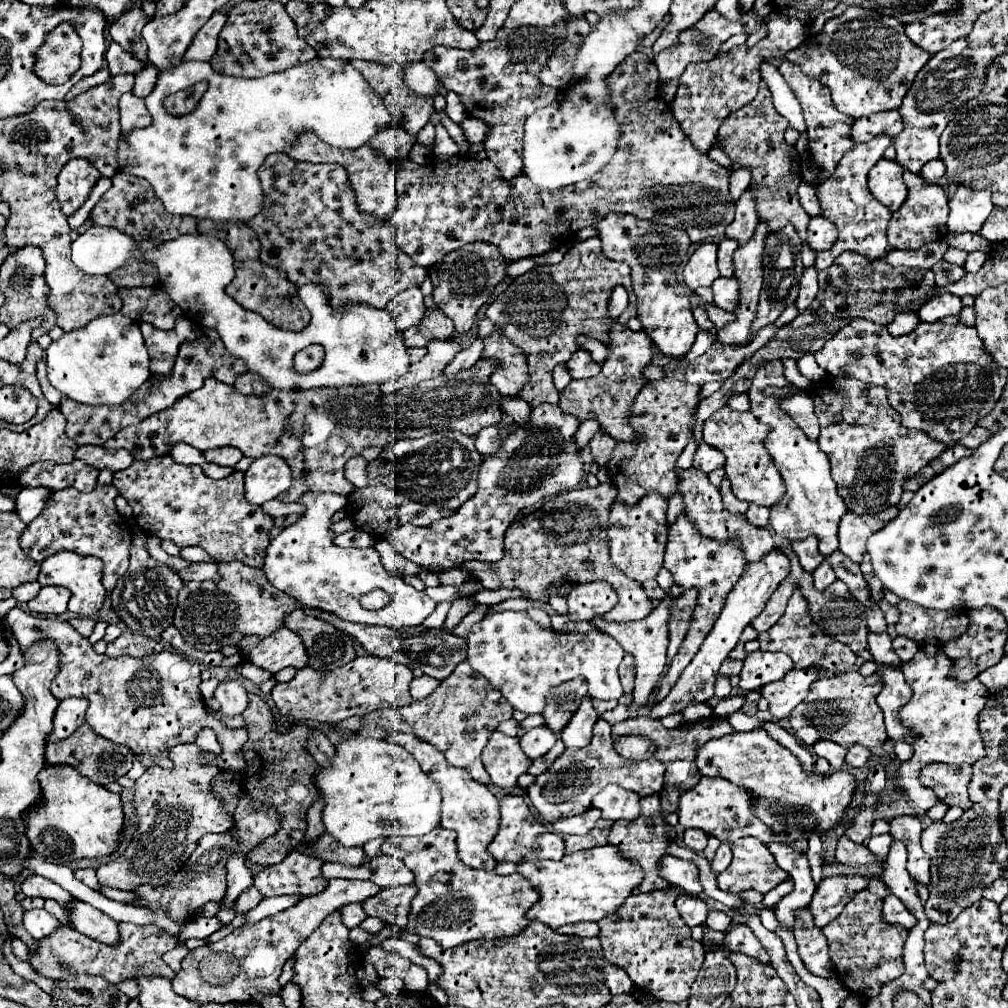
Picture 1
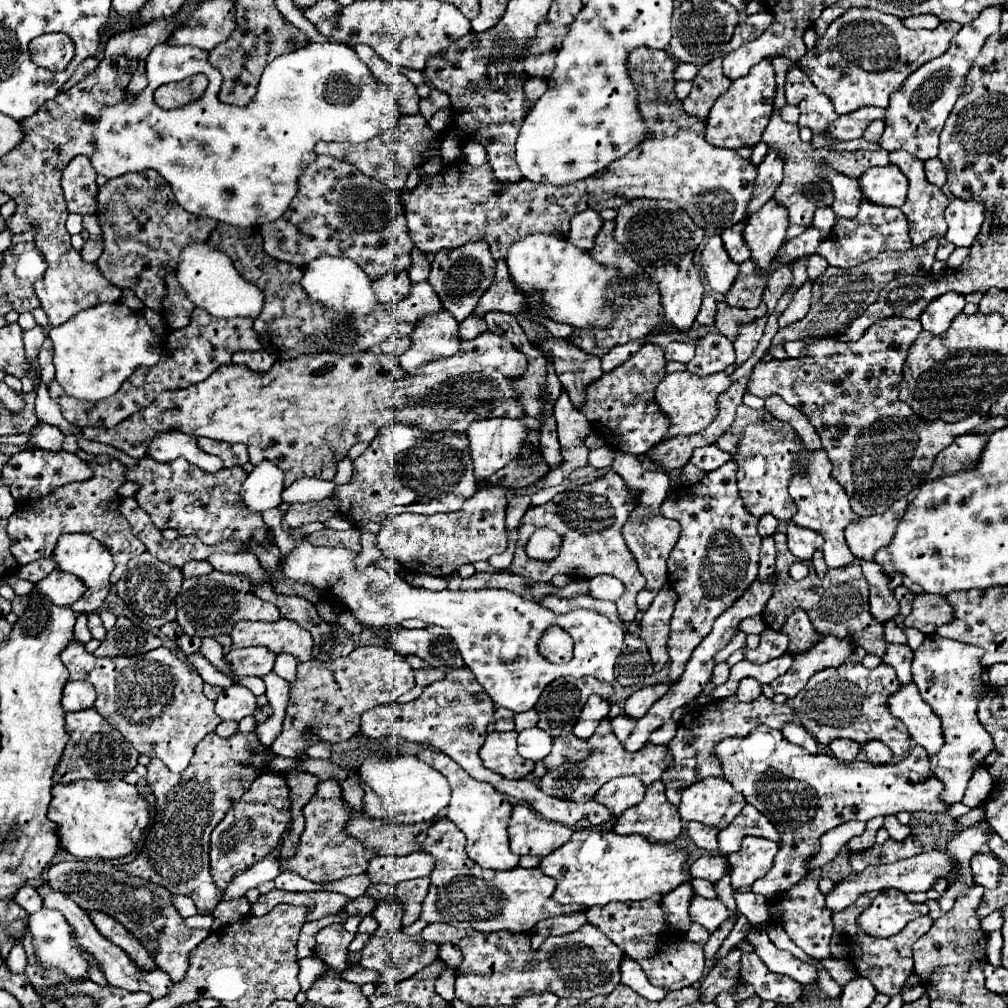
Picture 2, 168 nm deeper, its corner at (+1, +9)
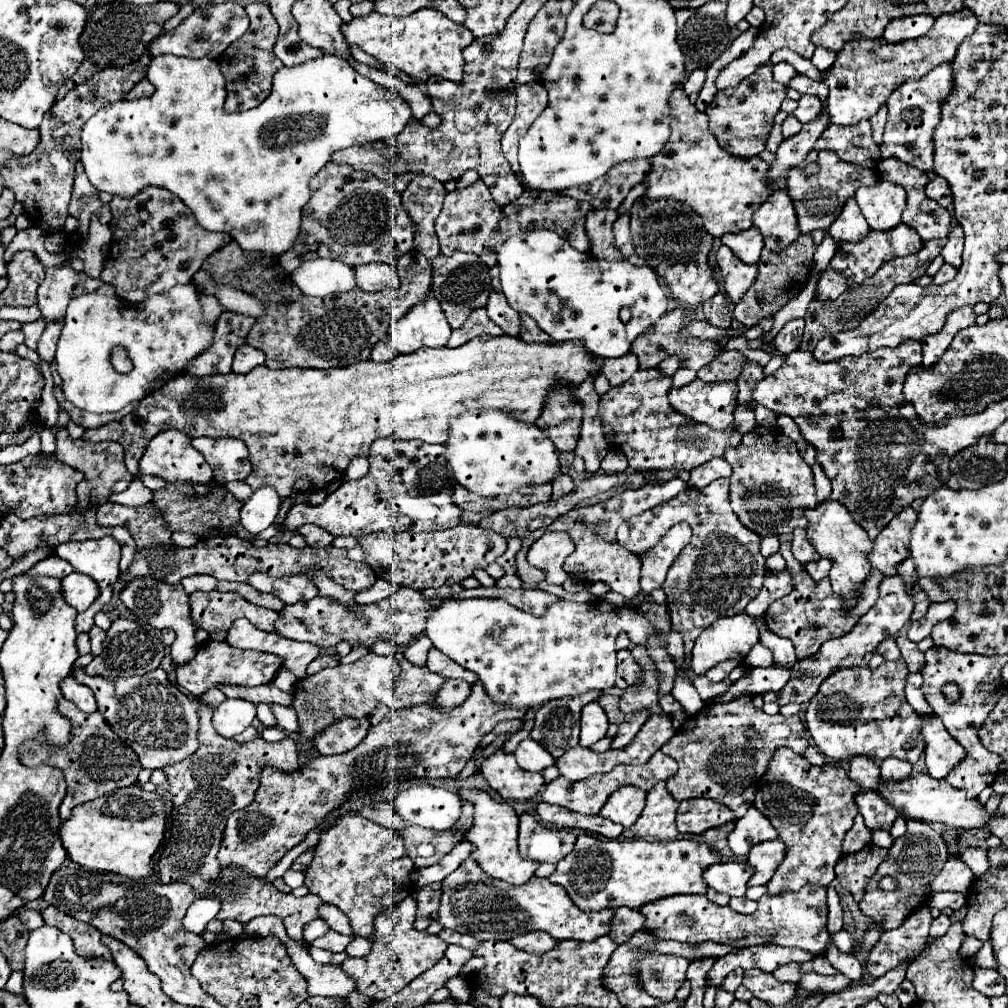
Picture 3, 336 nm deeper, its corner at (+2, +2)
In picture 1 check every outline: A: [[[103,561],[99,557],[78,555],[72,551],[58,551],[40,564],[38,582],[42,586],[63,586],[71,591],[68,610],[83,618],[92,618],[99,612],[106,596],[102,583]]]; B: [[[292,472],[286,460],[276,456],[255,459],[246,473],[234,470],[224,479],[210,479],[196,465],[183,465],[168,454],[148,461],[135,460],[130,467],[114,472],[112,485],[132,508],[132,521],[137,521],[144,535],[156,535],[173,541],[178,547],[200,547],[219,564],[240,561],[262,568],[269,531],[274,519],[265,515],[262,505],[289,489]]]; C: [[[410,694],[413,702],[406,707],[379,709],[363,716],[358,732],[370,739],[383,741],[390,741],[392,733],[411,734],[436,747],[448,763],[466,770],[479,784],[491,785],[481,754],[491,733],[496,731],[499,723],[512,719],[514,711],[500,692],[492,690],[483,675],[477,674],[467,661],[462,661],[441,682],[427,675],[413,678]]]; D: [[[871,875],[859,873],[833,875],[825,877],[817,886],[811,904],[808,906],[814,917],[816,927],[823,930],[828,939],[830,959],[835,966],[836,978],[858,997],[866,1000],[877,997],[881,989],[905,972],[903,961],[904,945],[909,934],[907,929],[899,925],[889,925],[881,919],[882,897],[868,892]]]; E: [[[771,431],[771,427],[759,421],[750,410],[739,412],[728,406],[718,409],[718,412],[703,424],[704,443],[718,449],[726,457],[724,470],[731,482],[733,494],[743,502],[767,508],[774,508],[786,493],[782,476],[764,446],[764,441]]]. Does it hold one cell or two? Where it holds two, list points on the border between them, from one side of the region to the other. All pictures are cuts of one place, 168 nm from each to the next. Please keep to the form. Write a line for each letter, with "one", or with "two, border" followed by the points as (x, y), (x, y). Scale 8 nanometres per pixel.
A: one
B: two, border (244, 473), (244, 498), (249, 503), (261, 506)
C: two, border (440, 682), (428, 695), (413, 700)
D: two, border (866, 890), (863, 889), (857, 892), (843, 910), (823, 929)
E: one

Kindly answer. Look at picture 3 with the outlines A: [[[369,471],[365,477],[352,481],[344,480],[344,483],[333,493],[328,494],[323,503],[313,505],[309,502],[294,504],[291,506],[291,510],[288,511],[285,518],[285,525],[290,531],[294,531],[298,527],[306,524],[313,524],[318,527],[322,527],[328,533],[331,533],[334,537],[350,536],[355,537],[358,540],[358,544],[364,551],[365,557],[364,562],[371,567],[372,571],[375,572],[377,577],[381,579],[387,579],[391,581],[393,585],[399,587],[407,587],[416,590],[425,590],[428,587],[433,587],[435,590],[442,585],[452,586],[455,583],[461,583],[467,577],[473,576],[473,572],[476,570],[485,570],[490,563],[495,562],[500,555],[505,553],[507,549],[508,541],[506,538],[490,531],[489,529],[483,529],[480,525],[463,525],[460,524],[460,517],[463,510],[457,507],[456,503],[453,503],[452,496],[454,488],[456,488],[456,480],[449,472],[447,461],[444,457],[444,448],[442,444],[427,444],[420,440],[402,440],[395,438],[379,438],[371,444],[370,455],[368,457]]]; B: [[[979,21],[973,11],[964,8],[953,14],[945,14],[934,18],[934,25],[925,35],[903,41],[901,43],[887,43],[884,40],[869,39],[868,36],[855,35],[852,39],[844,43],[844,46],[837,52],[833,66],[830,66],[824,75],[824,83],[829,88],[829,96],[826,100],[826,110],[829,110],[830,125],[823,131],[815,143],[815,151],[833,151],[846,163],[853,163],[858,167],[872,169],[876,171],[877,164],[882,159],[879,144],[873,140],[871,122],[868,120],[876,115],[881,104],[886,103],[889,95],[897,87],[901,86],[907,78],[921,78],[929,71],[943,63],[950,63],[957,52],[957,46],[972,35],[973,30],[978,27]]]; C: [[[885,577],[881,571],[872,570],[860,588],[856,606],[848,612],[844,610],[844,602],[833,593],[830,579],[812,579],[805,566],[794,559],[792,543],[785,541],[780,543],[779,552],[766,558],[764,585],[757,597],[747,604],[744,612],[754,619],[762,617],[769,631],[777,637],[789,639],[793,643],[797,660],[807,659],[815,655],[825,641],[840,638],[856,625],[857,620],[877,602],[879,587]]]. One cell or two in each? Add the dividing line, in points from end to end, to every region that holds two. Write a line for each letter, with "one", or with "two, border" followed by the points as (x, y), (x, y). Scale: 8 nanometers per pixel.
A: two, border (460, 524), (443, 530), (420, 532), (374, 531), (357, 539)
B: two, border (867, 120), (862, 119), (854, 124), (845, 125), (830, 124)
C: two, border (778, 552), (784, 559), (792, 579), (792, 588), (775, 600), (762, 617)

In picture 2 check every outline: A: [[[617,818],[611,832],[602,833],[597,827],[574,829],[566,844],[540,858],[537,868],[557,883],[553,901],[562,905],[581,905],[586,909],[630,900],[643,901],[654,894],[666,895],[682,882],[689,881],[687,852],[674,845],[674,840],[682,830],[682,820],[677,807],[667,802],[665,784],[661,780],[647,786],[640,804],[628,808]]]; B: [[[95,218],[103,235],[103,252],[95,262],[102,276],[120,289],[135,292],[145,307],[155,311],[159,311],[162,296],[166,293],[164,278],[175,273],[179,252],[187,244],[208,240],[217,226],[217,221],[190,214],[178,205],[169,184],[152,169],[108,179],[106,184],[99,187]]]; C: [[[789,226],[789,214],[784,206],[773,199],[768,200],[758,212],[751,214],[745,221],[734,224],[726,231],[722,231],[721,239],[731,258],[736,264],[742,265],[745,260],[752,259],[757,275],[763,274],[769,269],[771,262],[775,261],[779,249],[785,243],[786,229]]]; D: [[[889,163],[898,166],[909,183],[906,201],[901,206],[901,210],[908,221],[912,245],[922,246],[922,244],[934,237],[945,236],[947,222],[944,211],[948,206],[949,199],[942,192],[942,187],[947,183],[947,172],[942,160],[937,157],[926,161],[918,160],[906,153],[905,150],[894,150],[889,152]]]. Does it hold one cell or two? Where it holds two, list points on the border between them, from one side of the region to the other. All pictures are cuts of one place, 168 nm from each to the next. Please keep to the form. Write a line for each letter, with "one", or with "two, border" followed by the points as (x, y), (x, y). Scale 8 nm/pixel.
A: two, border (612, 831), (618, 834), (638, 833), (653, 843), (673, 843)
B: one
C: two, border (745, 221), (742, 236), (745, 245), (749, 249), (751, 258)
D: two, border (924, 161), (925, 177), (941, 189)

